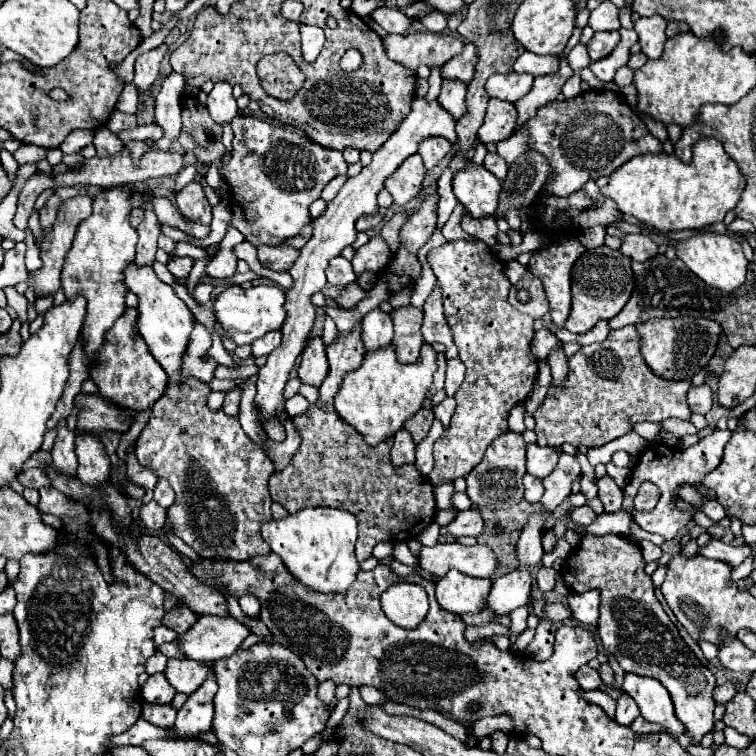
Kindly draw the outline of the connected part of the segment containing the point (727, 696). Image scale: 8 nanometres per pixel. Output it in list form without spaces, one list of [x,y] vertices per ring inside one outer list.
[[[727,682],[727,684],[723,684],[723,686],[717,686],[713,696],[715,696],[715,700],[717,700],[717,702],[725,704],[725,702],[729,702],[729,700],[735,696],[735,692],[737,692],[737,690],[735,690],[735,686],[733,686],[731,682]]]

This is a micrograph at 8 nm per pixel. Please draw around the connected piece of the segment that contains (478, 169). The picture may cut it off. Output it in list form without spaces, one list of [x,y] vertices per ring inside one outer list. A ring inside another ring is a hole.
[[[467,160],[467,168],[453,178],[453,192],[473,218],[487,218],[497,212],[501,182],[483,166]]]

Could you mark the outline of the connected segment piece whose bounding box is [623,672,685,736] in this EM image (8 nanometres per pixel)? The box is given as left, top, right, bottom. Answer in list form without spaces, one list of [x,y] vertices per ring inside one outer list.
[[[627,672],[625,680],[623,680],[623,690],[637,702],[641,716],[645,720],[661,724],[665,728],[665,732],[669,732],[669,734],[675,734],[675,736],[685,734],[685,728],[675,718],[671,696],[669,696],[667,688],[663,688],[659,684],[659,680]]]

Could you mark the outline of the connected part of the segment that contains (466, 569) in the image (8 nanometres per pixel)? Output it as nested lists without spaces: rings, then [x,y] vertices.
[[[457,542],[435,544],[431,548],[423,546],[419,550],[419,566],[435,574],[437,578],[445,576],[451,568],[457,568],[467,576],[491,578],[497,570],[497,556],[485,544],[477,544],[471,548]]]

